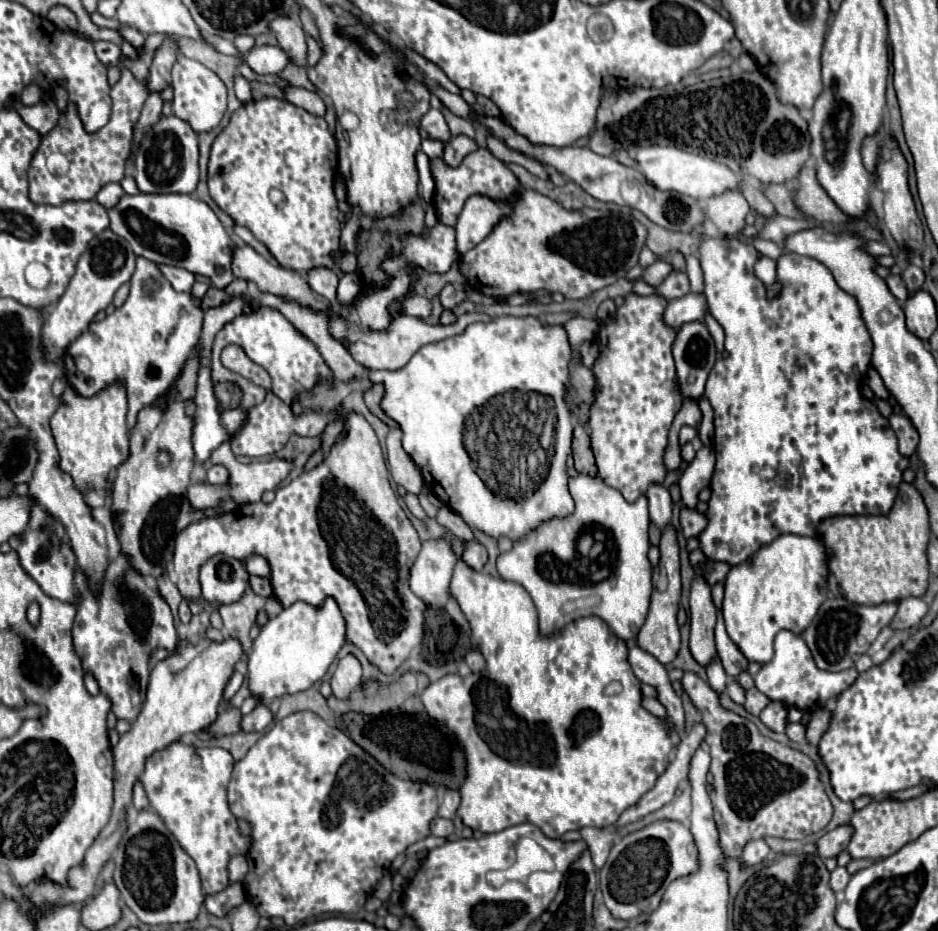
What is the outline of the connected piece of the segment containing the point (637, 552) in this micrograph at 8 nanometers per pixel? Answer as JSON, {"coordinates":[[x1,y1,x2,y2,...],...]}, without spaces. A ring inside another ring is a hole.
{"coordinates":[[578,474,574,478,570,478,568,482,570,490,572,490,572,498,576,502,576,508,570,516,564,518,556,518,556,520,548,520,544,524,540,524,540,528,534,528,532,532,528,532,528,536,524,536,524,540,516,540,512,550,502,552,498,556,496,568,498,574,504,580,510,582,518,582,526,588,526,592,530,594,530,598,534,600,534,606,538,610,538,618,540,618,540,632,542,634,554,634,556,630,560,630,562,626,566,626,568,622,582,618,582,616,600,616,602,620,608,622,610,630,622,638,622,640,630,640,634,638,648,614,648,604,650,604,650,596,652,596,652,566,648,562,648,498,642,494,636,502,628,502,616,488,604,484,602,478,598,476,586,476,586,474],[586,524,596,524,602,528,602,554,596,560,586,560,584,556,580,556,578,552,578,534,582,532,582,528],[592,596,598,596,600,602,598,604,588,604,588,602,580,602]]}

